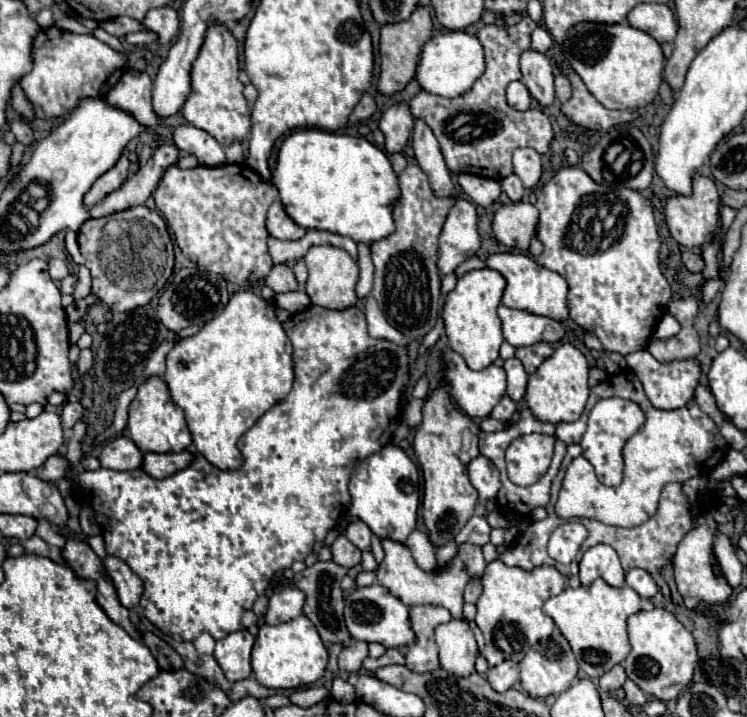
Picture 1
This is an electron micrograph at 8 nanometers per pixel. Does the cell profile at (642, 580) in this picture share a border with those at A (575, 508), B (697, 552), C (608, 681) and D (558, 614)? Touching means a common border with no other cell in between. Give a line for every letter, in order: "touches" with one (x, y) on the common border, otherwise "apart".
A: apart
B: apart
C: apart
D: touches (634, 590)

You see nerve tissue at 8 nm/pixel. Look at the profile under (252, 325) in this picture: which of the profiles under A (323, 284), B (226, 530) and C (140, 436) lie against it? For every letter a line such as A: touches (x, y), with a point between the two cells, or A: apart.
A: apart
B: touches (259, 418)
C: touches (181, 409)

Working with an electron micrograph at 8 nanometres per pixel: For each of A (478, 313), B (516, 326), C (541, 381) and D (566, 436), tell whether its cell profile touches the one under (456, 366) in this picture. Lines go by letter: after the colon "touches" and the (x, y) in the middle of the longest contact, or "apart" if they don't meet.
A: touches (467, 363)
B: apart
C: apart
D: apart

